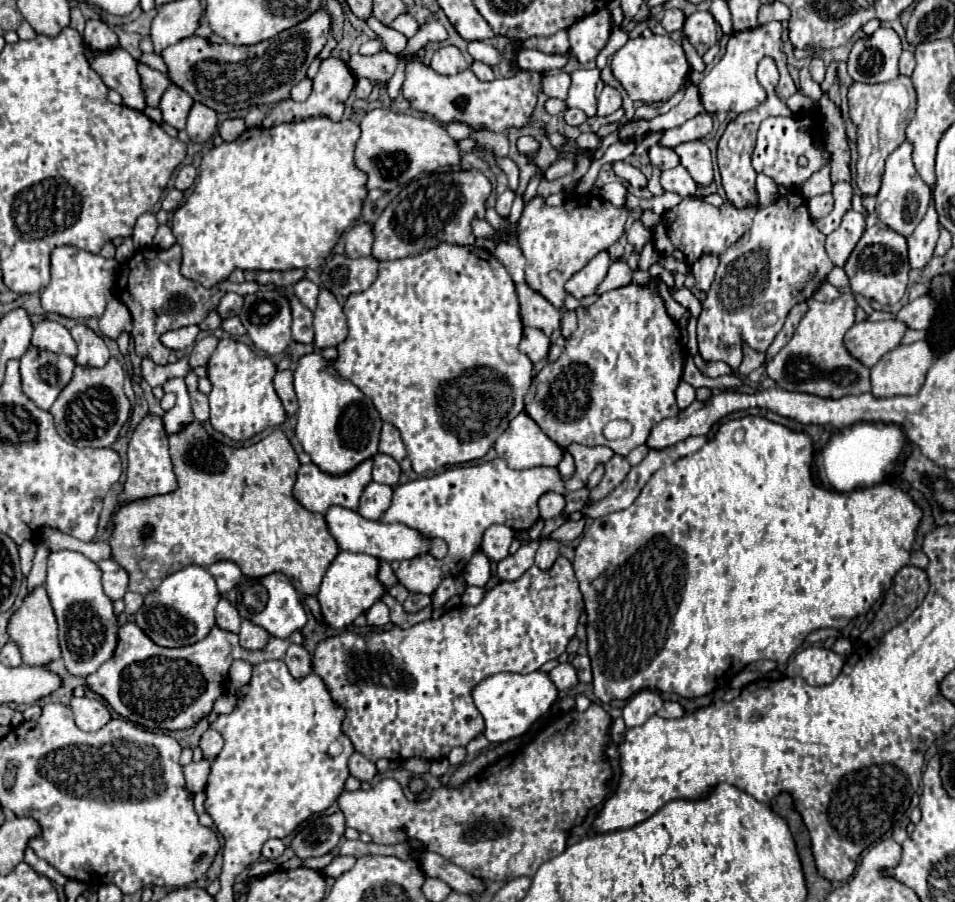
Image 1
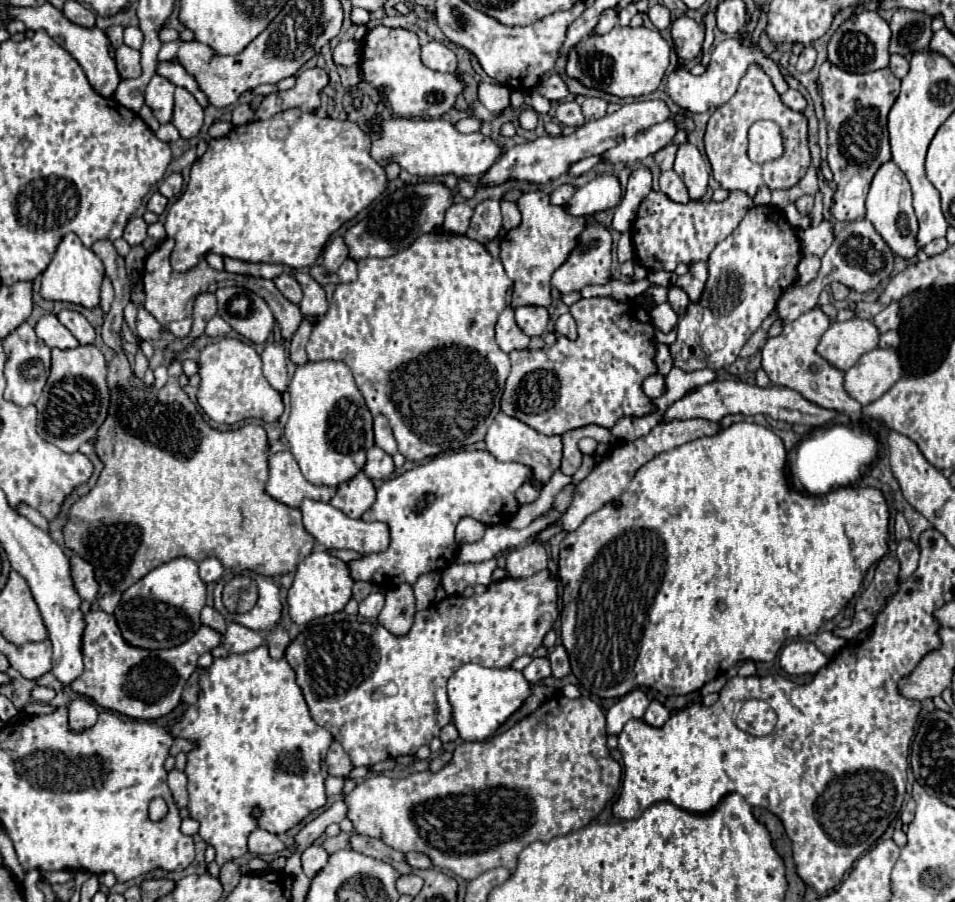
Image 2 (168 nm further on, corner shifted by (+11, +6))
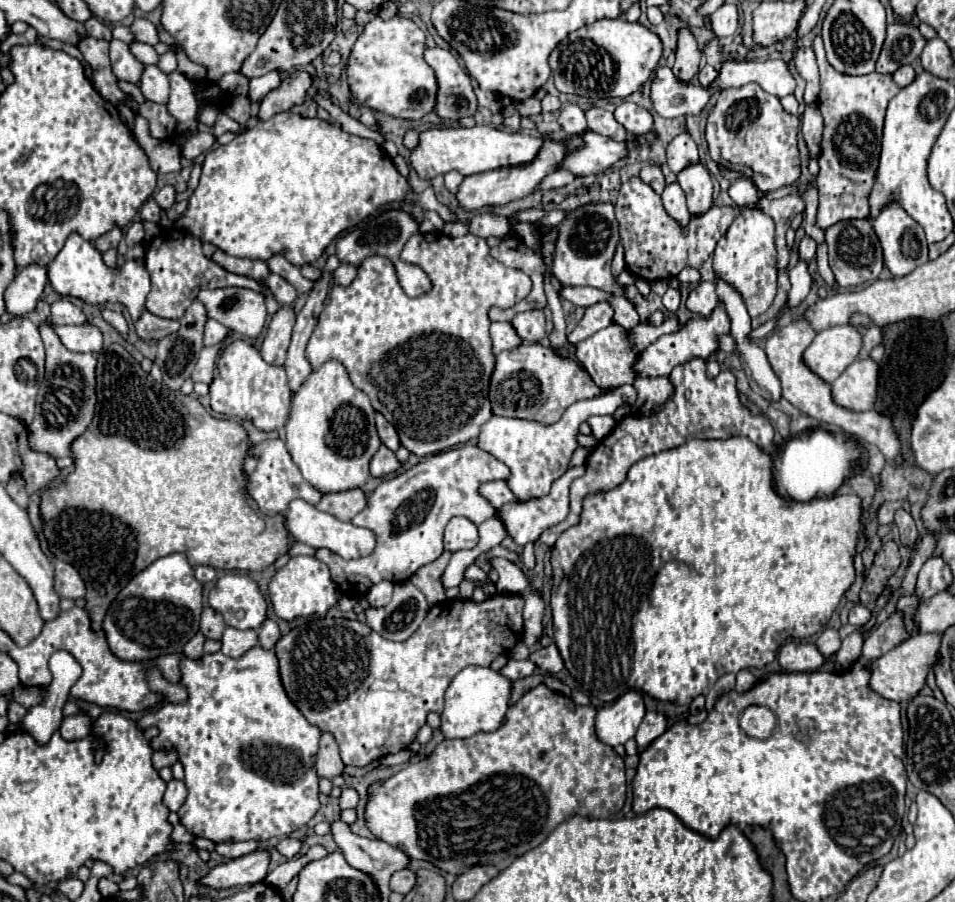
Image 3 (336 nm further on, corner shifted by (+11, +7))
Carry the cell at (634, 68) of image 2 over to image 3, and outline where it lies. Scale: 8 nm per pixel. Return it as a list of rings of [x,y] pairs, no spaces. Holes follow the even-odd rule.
[[[619,17],[619,19],[601,19],[569,33],[569,37],[565,37],[565,41],[561,41],[561,45],[557,45],[557,49],[553,49],[553,53],[549,55],[549,67],[555,87],[561,93],[575,93],[589,99],[605,99],[605,97],[625,99],[627,95],[641,89],[641,85],[651,77],[661,55],[663,45],[655,33],[651,33],[641,23],[629,23],[627,19]]]

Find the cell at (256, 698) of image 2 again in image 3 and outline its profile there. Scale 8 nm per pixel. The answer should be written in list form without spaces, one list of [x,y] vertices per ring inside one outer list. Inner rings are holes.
[[[259,645],[249,649],[243,657],[239,659],[233,659],[233,657],[225,657],[221,651],[219,653],[213,653],[213,655],[203,655],[199,659],[183,659],[179,663],[179,671],[181,671],[181,685],[187,689],[187,701],[185,703],[163,703],[159,709],[153,709],[153,711],[147,711],[139,721],[137,725],[141,725],[141,729],[145,727],[159,727],[159,735],[153,737],[153,741],[149,741],[149,745],[153,745],[153,751],[157,749],[173,749],[177,751],[177,757],[179,757],[179,763],[183,765],[185,769],[185,785],[187,785],[187,799],[185,803],[181,805],[181,809],[177,811],[179,815],[179,821],[183,823],[183,827],[193,835],[193,837],[205,837],[205,839],[211,839],[213,843],[223,843],[223,841],[267,841],[271,837],[283,837],[283,835],[289,835],[291,831],[303,827],[319,809],[319,777],[315,773],[315,753],[319,749],[319,737],[321,737],[321,731],[311,725],[303,715],[301,711],[291,703],[291,699],[287,697],[283,685],[281,685],[281,679],[279,679],[279,663],[277,663],[277,657],[275,657],[275,651],[265,651],[261,649]]]

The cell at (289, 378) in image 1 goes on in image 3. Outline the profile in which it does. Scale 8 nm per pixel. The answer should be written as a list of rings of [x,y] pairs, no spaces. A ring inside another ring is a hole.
[[[291,305],[279,307],[279,311],[271,317],[267,325],[267,333],[261,345],[261,357],[271,365],[283,365],[287,347],[291,341],[291,331],[295,325],[295,311]]]

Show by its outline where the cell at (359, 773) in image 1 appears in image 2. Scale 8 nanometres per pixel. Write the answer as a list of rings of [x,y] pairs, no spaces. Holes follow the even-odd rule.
[[[333,742],[331,748],[329,748],[329,754],[327,754],[327,772],[331,776],[341,776],[341,778],[347,778],[353,770],[353,764],[349,762],[349,756],[345,754],[343,746],[339,742]]]

